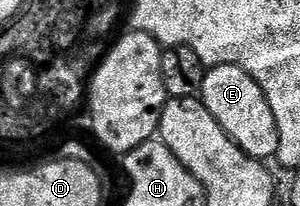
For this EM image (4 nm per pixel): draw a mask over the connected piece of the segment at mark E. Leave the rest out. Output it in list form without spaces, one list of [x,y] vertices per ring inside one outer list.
[[[229,64],[208,68],[204,73],[199,99],[204,101],[206,110],[214,114],[214,122],[218,122],[218,126],[222,126],[222,130],[226,130],[226,134],[246,154],[261,162],[271,161],[275,157],[280,139],[278,126],[274,122],[274,110],[270,110],[270,102],[266,102],[262,86],[258,86],[246,70]]]

